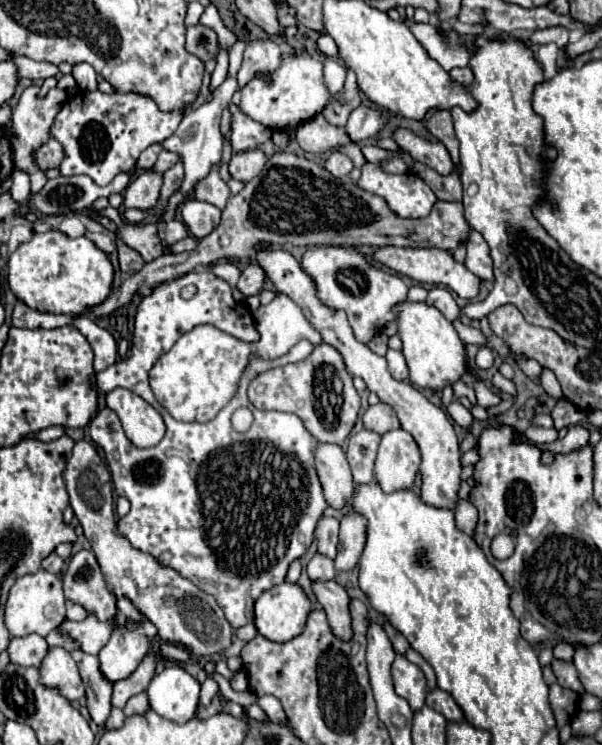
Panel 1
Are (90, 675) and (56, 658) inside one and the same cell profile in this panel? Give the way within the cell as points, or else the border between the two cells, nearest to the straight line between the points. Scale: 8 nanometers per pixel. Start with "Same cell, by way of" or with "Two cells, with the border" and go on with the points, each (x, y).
Two cells, with the border (50, 647), (53, 647), (54, 645), (62, 646), (62, 649), (67, 649), (71, 653), (73, 660), (77, 663), (79, 674), (85, 687), (85, 697)

